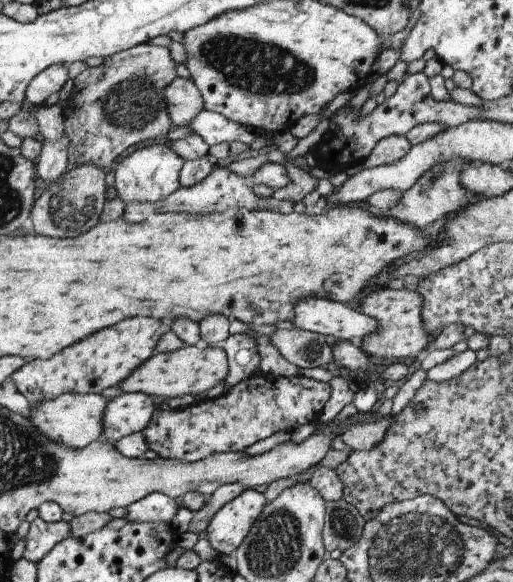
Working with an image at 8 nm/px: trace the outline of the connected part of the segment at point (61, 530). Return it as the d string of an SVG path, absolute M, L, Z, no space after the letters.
M40 516L30 524L30 530L26 536L26 548L23 558L38 564L52 548L55 548L62 540L72 537L72 528L65 521L56 524L44 522Z

